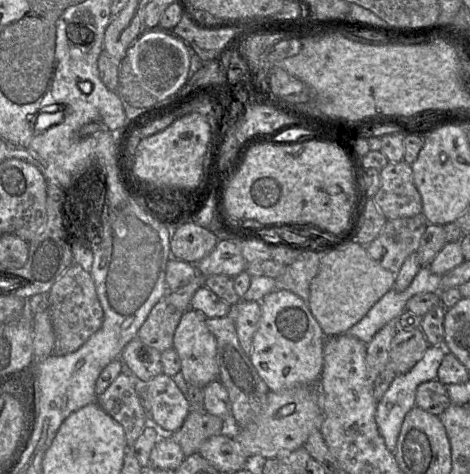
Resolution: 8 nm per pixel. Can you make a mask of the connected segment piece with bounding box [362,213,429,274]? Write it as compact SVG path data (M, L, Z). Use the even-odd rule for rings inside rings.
M423 213L387 220L378 237L362 246L380 266L398 274L406 258L417 251L428 224Z

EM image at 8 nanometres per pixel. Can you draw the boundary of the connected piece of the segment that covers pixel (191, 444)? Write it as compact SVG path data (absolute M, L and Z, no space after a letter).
M190 411L182 427L173 433L185 457L196 454L209 438L222 433L224 421L207 411Z

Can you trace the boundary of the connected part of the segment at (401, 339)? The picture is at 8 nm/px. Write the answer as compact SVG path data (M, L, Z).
M421 328L399 330L392 341L389 363L396 375L405 374L420 361L430 345Z

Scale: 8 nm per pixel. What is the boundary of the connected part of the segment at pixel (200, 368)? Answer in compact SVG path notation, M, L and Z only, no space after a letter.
M189 308L183 313L173 337L173 348L179 355L185 381L202 389L219 376L216 338L205 321L201 311Z

